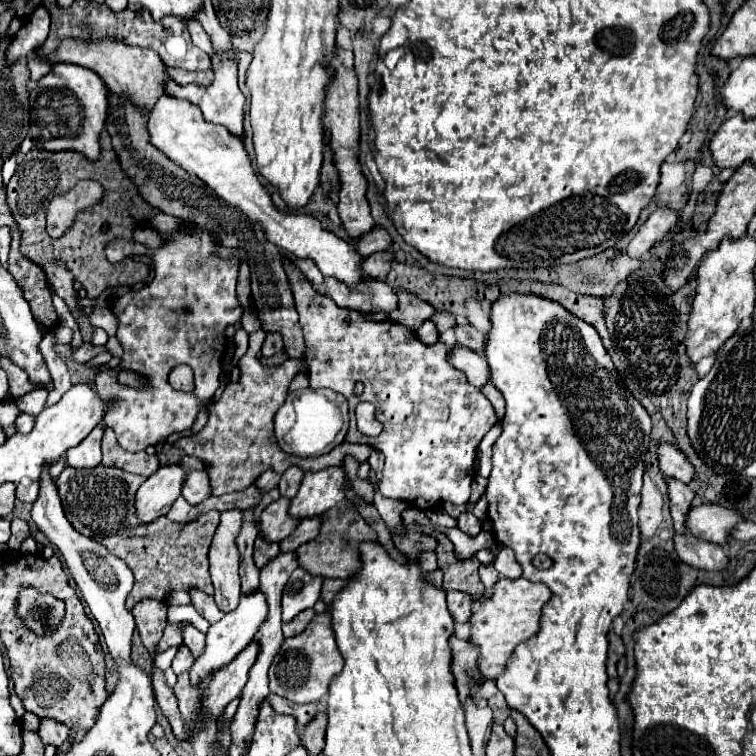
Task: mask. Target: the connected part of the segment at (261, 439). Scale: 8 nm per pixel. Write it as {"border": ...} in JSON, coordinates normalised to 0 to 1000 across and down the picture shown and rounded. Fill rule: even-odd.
{"border":[[[349,438],[333,440],[331,443],[331,459],[325,464],[323,475],[323,493],[315,507],[302,507],[296,520],[291,522],[288,530],[278,536],[278,554],[275,562],[251,578],[243,578],[233,583],[230,589],[243,594],[254,604],[265,604],[278,615],[278,642],[280,642],[280,655],[299,655],[310,649],[320,649],[331,644],[352,620],[362,620],[365,626],[376,626],[384,615],[394,615],[402,623],[423,623],[429,618],[439,615],[452,615],[458,602],[468,602],[476,612],[481,612],[489,602],[489,591],[484,589],[466,589],[466,586],[452,586],[442,591],[442,597],[415,604],[415,607],[394,607],[384,599],[376,599],[365,583],[362,575],[362,549],[373,538],[373,533],[381,525],[381,512],[386,501],[399,493],[397,491],[397,478],[394,475],[378,475],[373,483],[347,483],[339,472],[349,451]]]}

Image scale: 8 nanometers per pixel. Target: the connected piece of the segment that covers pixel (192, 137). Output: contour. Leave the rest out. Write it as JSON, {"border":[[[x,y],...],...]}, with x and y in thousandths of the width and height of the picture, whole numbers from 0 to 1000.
{"border":[[[230,128],[209,131],[204,147],[196,155],[196,176],[198,187],[220,208],[225,208],[225,213],[235,216],[246,229],[267,237],[278,250],[283,250],[288,261],[317,276],[331,292],[341,295],[357,321],[386,335],[394,343],[413,343],[426,358],[426,364],[444,366],[460,380],[479,374],[481,340],[474,337],[468,327],[463,327],[455,316],[431,306],[415,284],[370,279],[362,271],[354,250],[344,242],[323,189],[312,179],[307,179],[299,168],[272,160],[267,147],[262,147],[257,136]]]}

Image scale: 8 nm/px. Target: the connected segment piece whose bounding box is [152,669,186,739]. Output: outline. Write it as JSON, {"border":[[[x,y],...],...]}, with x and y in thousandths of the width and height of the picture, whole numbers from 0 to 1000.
{"border":[[[204,885],[204,914],[206,914],[206,922],[209,922],[209,933],[214,938],[214,943],[220,946],[220,951],[225,954],[228,959],[228,967],[235,978],[246,978],[246,970],[243,970],[243,951],[235,940],[235,933],[233,933],[233,919],[230,919],[230,911],[225,906],[220,906],[220,896],[217,896],[217,888],[214,885]]]}

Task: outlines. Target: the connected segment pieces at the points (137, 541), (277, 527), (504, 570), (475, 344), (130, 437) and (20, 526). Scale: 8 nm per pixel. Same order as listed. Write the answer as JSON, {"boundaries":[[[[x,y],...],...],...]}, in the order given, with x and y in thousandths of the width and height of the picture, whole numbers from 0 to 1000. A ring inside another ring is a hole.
{"boundaries":[[[[130,615],[119,623],[85,618],[74,634],[77,652],[87,676],[90,689],[108,708],[138,721],[148,734],[161,739],[180,763],[177,779],[167,795],[167,806],[177,806],[185,792],[222,795],[233,782],[267,782],[283,787],[283,776],[275,761],[275,724],[278,708],[288,697],[288,676],[275,676],[251,692],[230,692],[212,684],[201,692],[185,692],[180,684],[177,657],[190,631],[167,626],[156,618]]],[[[370,657],[368,663],[357,665],[347,676],[344,705],[349,705],[354,716],[373,716],[394,697],[397,687],[384,681],[381,673],[384,673],[384,660],[381,657]]],[[[664,722],[653,742],[653,751],[663,762],[676,766],[685,765],[690,761],[690,751],[683,742],[677,726]]],[[[603,430],[601,433],[601,440],[603,440],[603,451],[611,456],[611,459],[619,459],[624,464],[638,464],[638,454],[640,454],[640,443],[627,433],[627,430]]],[[[254,303],[254,308],[238,308],[230,313],[222,308],[214,308],[214,311],[222,313],[222,324],[209,331],[197,329],[187,321],[164,316],[152,316],[140,327],[140,340],[146,348],[156,348],[176,336],[190,336],[201,339],[200,343],[205,349],[205,362],[196,377],[190,377],[185,385],[164,388],[161,393],[156,393],[151,398],[148,411],[153,414],[153,419],[159,425],[153,446],[164,459],[164,470],[161,470],[161,480],[151,491],[127,496],[127,504],[124,504],[130,522],[135,522],[138,528],[146,528],[146,525],[156,528],[156,536],[140,546],[138,560],[151,567],[161,594],[175,597],[175,599],[193,597],[196,591],[217,589],[225,575],[254,567],[259,549],[267,541],[272,541],[270,538],[272,530],[278,530],[283,525],[286,515],[291,512],[294,467],[288,467],[288,464],[296,459],[296,448],[299,448],[296,435],[302,430],[310,430],[312,425],[317,425],[317,417],[320,417],[320,406],[312,396],[315,345],[312,343],[288,343],[286,340],[288,321],[278,313],[278,324],[270,324],[267,308],[262,303]],[[238,480],[251,483],[257,491],[257,517],[251,517],[251,520],[233,517],[222,507],[225,491]],[[156,488],[175,488],[175,491],[190,496],[196,504],[185,515],[172,515],[172,512],[156,509],[153,507]]],[[[25,685],[16,687],[16,710],[11,716],[11,724],[25,728],[29,717],[41,708],[37,693]]]]}

